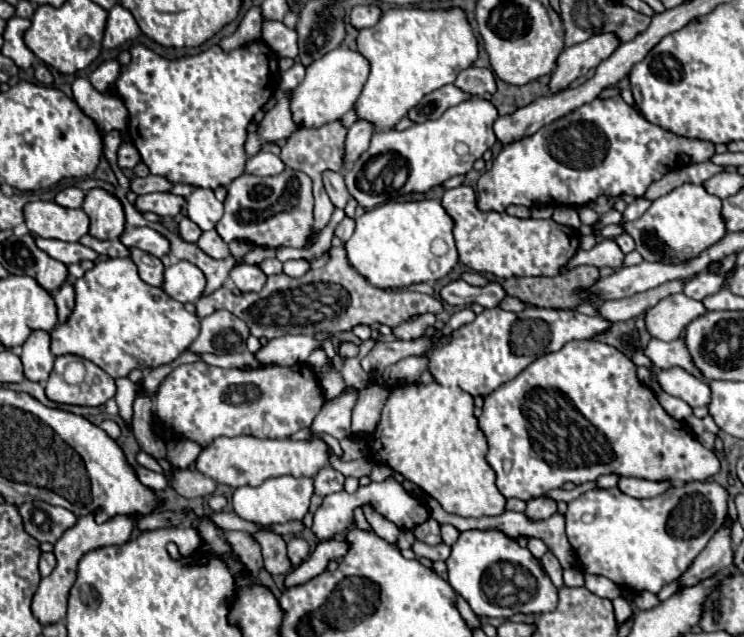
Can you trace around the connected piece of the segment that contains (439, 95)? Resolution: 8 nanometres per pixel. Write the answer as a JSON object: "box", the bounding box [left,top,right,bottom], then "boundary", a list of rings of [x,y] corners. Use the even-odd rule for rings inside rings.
{"box":[409,85,471,123],"boundary":[[[445,85],[437,91],[425,95],[421,99],[421,103],[415,105],[409,111],[409,119],[415,121],[415,123],[423,123],[423,121],[429,121],[429,119],[439,119],[449,107],[459,105],[461,101],[467,101],[467,99],[471,99],[469,93],[461,91],[455,85]]]}

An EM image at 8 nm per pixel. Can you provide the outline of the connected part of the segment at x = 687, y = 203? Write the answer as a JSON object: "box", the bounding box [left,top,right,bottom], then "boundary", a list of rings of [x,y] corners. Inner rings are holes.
{"box":[623,183,727,263],"boundary":[[[685,183],[655,199],[639,221],[623,225],[635,239],[641,257],[653,263],[687,263],[727,235],[725,221],[721,217],[721,199],[707,193],[703,185],[693,183]]]}

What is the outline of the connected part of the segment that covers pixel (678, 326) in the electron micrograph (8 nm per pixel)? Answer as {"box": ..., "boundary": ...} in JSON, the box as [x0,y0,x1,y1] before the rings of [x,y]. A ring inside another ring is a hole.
{"box":[645,293,705,341],"boundary":[[[675,293],[661,299],[653,309],[645,311],[645,327],[651,337],[661,341],[673,341],[681,331],[699,315],[705,313],[701,301]]]}

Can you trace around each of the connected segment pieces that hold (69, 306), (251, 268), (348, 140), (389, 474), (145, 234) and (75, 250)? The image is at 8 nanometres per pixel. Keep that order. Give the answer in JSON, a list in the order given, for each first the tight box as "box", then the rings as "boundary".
[{"box":[53,279,75,323],"boundary":[[[69,279],[65,281],[65,285],[61,285],[61,289],[57,289],[57,293],[53,293],[53,299],[55,299],[55,305],[57,305],[59,323],[67,321],[67,317],[73,311],[73,305],[75,305],[75,289],[73,289]]]},{"box":[229,263,267,291],"boundary":[[[245,263],[235,265],[229,277],[241,291],[261,291],[267,281],[267,275],[257,265],[245,265]]]},{"box":[345,121,375,165],"boundary":[[[355,121],[353,127],[349,127],[345,137],[345,165],[351,165],[361,157],[361,153],[369,147],[373,133],[375,129],[367,121]]]},{"box":[369,465,393,482],"boundary":[[[376,465],[373,468],[369,478],[371,479],[371,481],[382,482],[388,478],[392,478],[393,476],[393,470],[388,466]]]},{"box":[121,227,169,257],"boundary":[[[135,227],[127,233],[121,235],[121,243],[125,247],[139,247],[155,257],[163,257],[163,255],[169,255],[169,241],[155,229],[149,229],[149,227]]]},{"box":[37,237,99,265],"boundary":[[[37,237],[37,247],[65,265],[71,265],[71,263],[77,263],[83,259],[89,259],[89,261],[99,259],[99,253],[95,253],[89,247],[83,247],[81,243],[65,243],[65,241],[57,241],[57,239]]]}]

